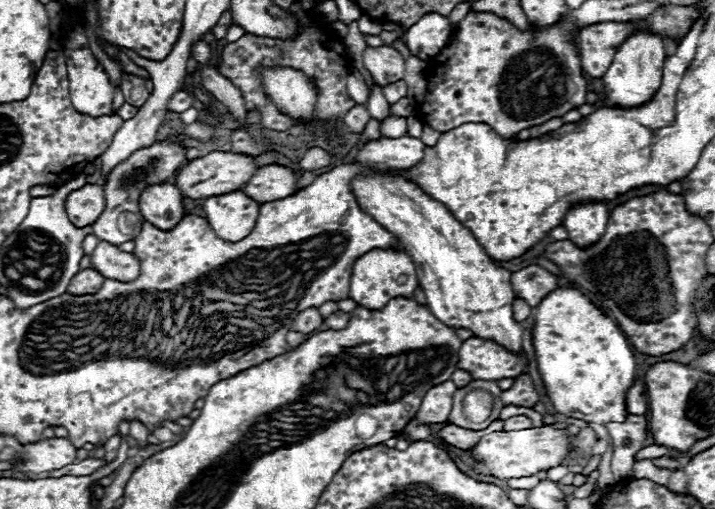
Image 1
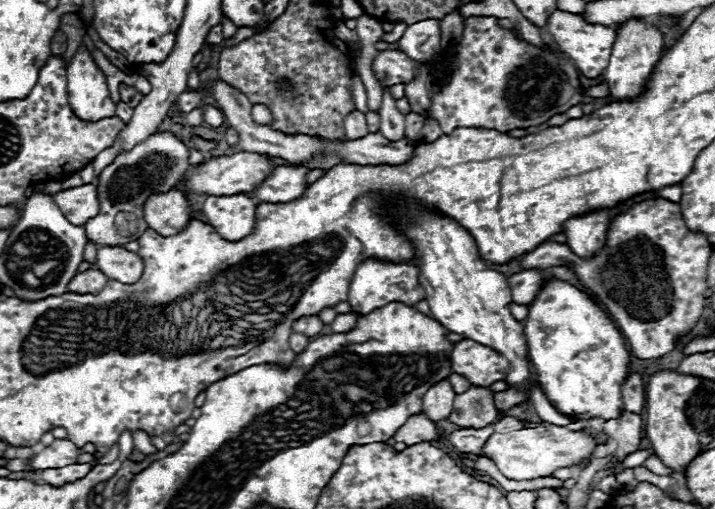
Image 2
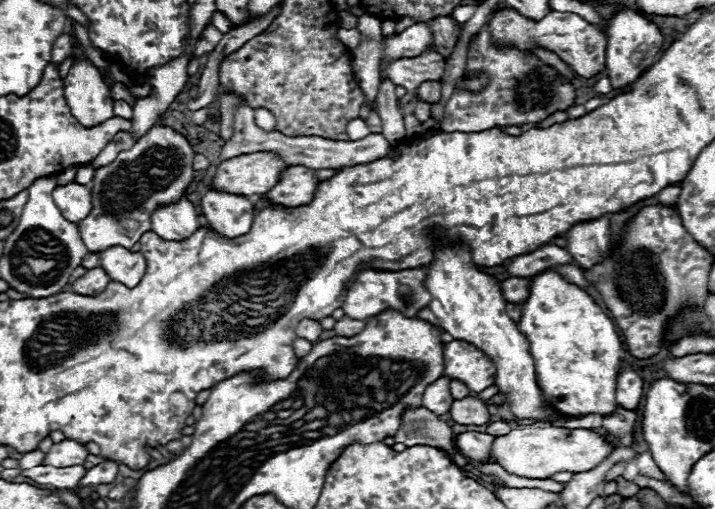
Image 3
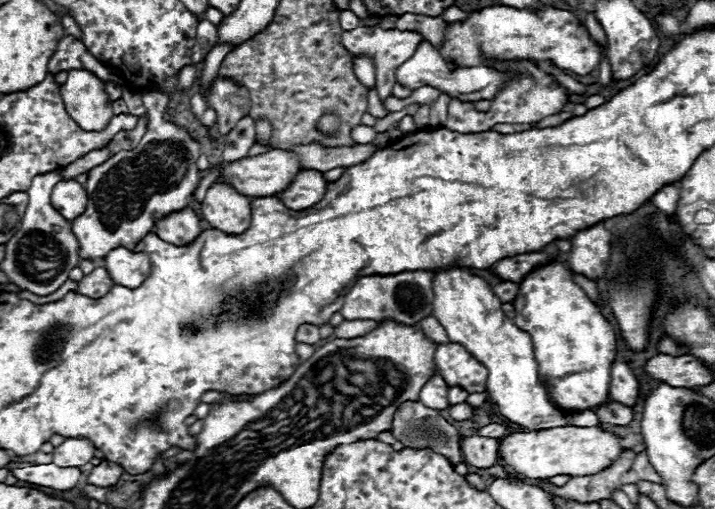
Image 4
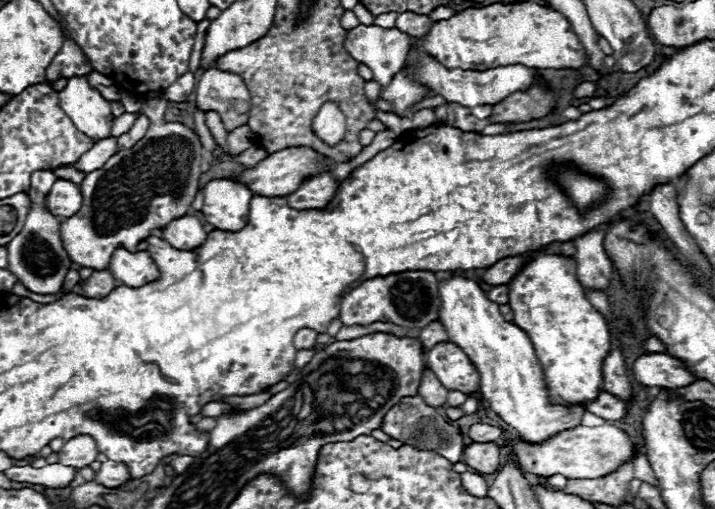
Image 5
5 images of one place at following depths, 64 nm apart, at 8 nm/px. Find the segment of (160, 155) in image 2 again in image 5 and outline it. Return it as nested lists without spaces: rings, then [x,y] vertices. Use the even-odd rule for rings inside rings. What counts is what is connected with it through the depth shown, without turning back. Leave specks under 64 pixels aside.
[[[144,98],[142,112],[150,118],[150,128],[146,136],[130,150],[120,150],[114,154],[102,168],[86,174],[80,184],[84,202],[78,214],[62,220],[60,234],[64,240],[64,248],[70,258],[78,266],[88,266],[94,270],[106,270],[110,256],[116,248],[126,248],[136,252],[136,244],[152,236],[156,230],[166,228],[166,224],[174,218],[188,214],[196,192],[200,190],[200,160],[202,160],[202,144],[200,138],[184,124],[164,122],[162,120],[162,98]]]

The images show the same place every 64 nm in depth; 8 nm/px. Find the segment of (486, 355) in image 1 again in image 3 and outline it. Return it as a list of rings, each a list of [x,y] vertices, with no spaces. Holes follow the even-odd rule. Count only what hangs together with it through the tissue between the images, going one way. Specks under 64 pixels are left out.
[[[448,342],[444,346],[444,366],[444,376],[462,380],[472,392],[482,392],[494,384],[494,362],[468,342]]]

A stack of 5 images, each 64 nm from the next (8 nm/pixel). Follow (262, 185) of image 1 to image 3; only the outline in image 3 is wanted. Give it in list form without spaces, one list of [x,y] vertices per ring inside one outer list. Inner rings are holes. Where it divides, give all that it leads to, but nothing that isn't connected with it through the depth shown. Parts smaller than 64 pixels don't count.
[[[290,166],[282,172],[280,180],[264,194],[264,198],[282,206],[302,206],[314,196],[320,180],[314,178],[314,170],[306,166]]]

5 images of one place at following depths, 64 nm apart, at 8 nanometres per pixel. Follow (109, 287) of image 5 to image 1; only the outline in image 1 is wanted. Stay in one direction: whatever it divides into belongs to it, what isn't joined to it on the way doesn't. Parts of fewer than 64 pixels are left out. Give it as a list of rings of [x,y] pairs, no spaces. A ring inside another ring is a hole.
[[[86,268],[86,270],[80,270],[72,280],[70,280],[70,286],[68,286],[68,294],[74,294],[74,296],[82,296],[82,294],[96,294],[102,284],[104,284],[104,276],[92,268]]]

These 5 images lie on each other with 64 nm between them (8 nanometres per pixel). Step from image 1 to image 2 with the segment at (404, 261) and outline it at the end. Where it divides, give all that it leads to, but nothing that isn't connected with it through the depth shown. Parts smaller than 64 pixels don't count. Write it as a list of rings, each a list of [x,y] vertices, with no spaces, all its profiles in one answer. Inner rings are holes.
[[[364,258],[352,276],[350,290],[348,290],[348,302],[352,304],[354,312],[358,314],[370,314],[390,302],[404,302],[406,306],[414,306],[418,300],[422,300],[426,292],[422,290],[418,282],[418,268],[414,264],[394,264],[378,258]]]

